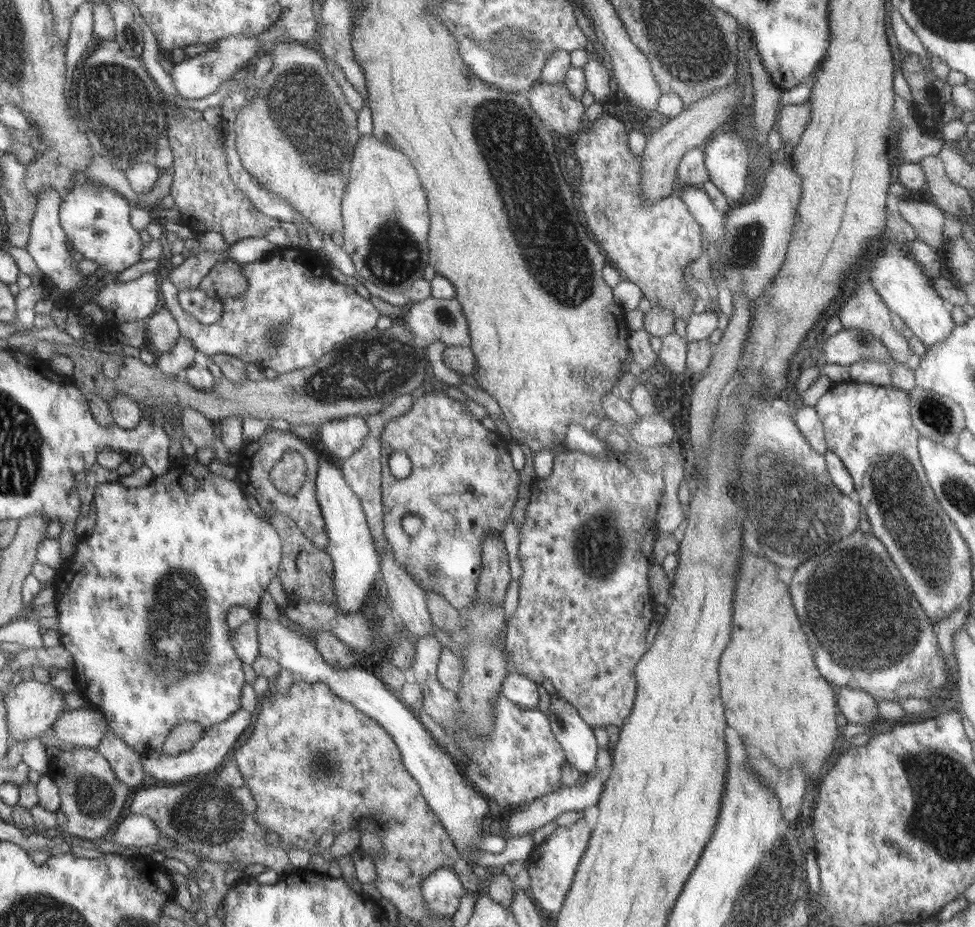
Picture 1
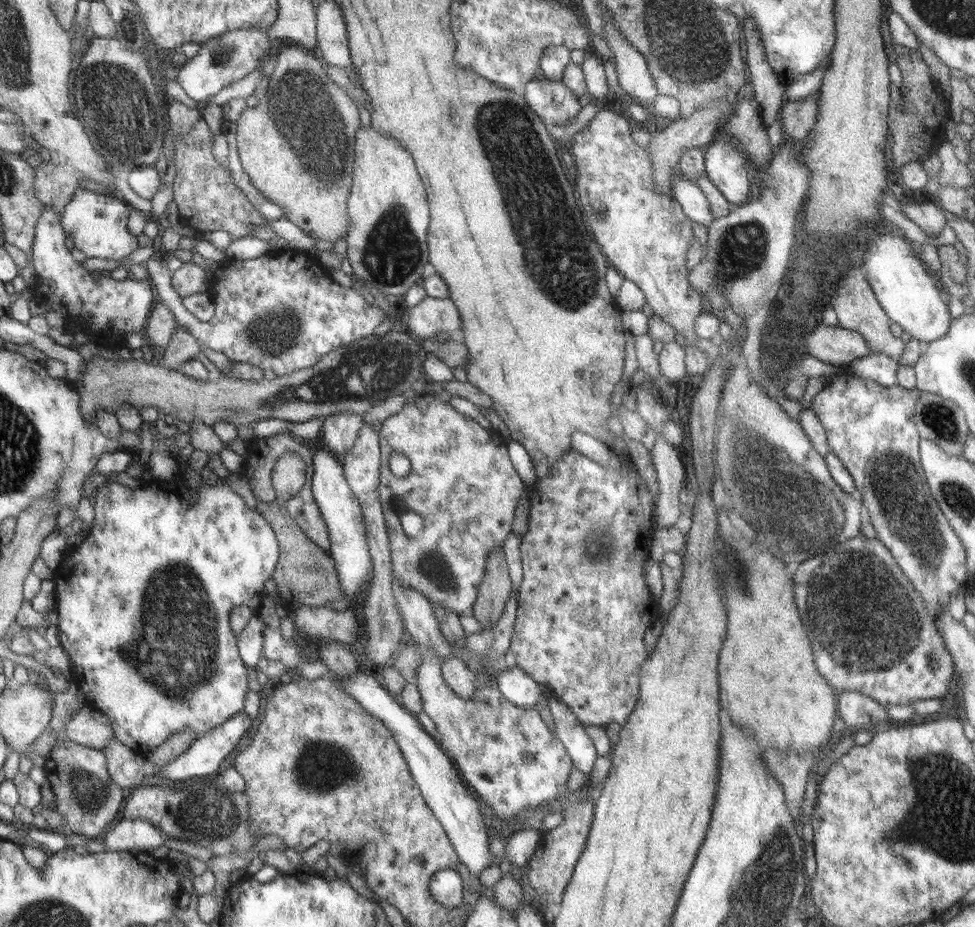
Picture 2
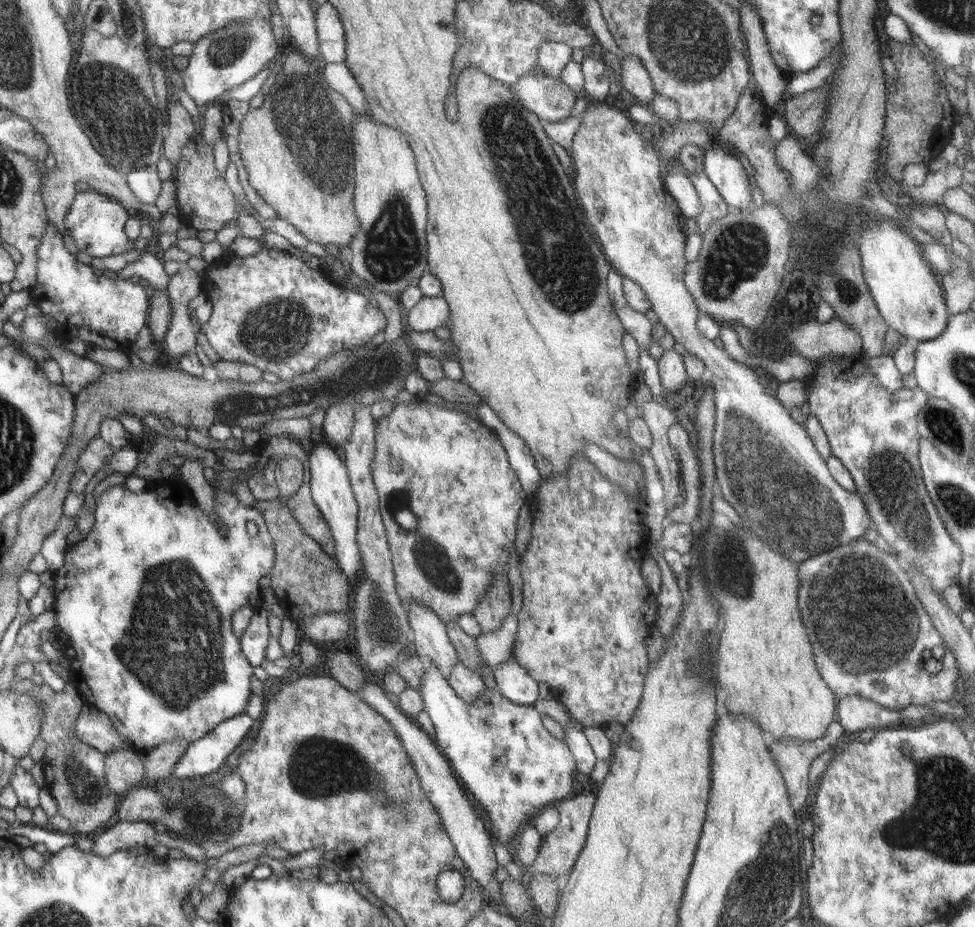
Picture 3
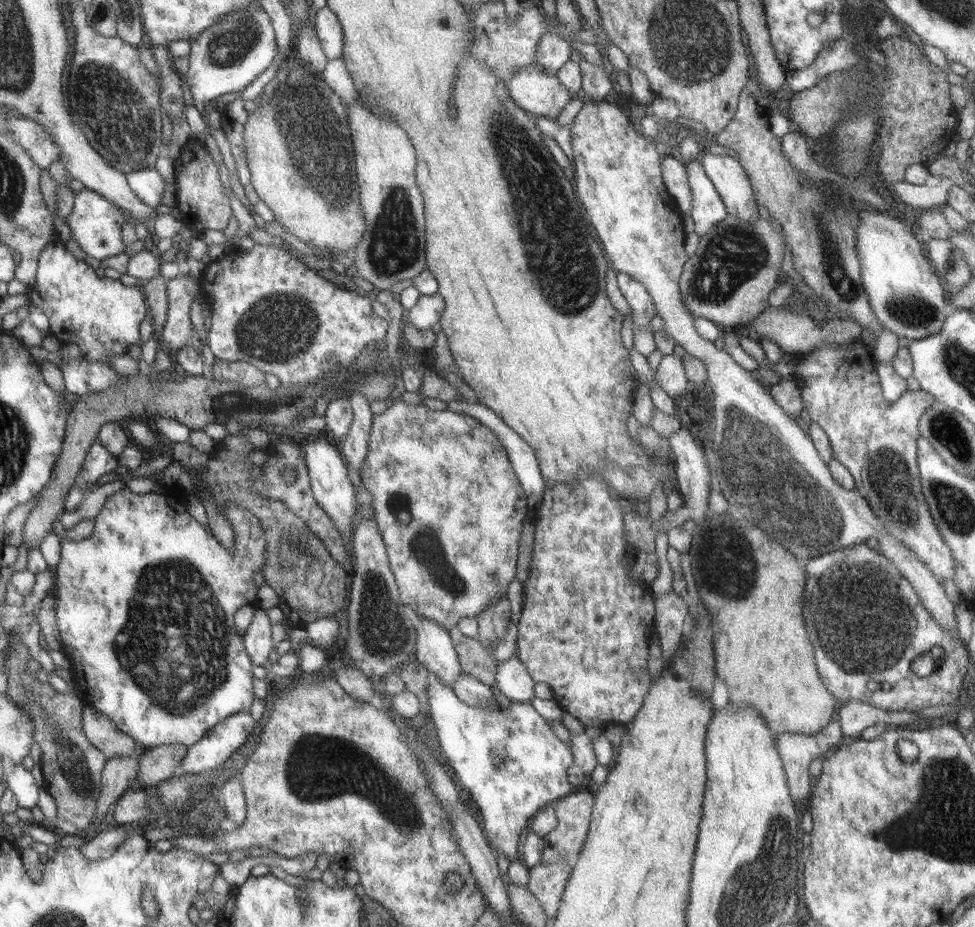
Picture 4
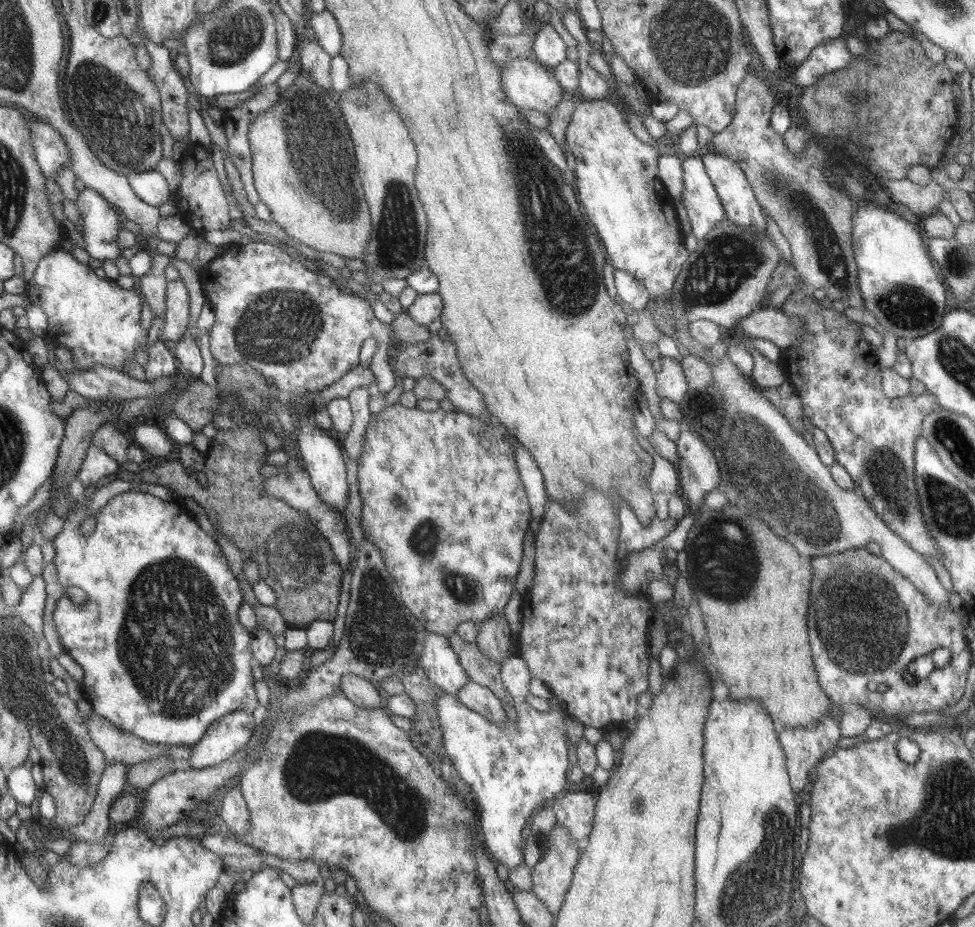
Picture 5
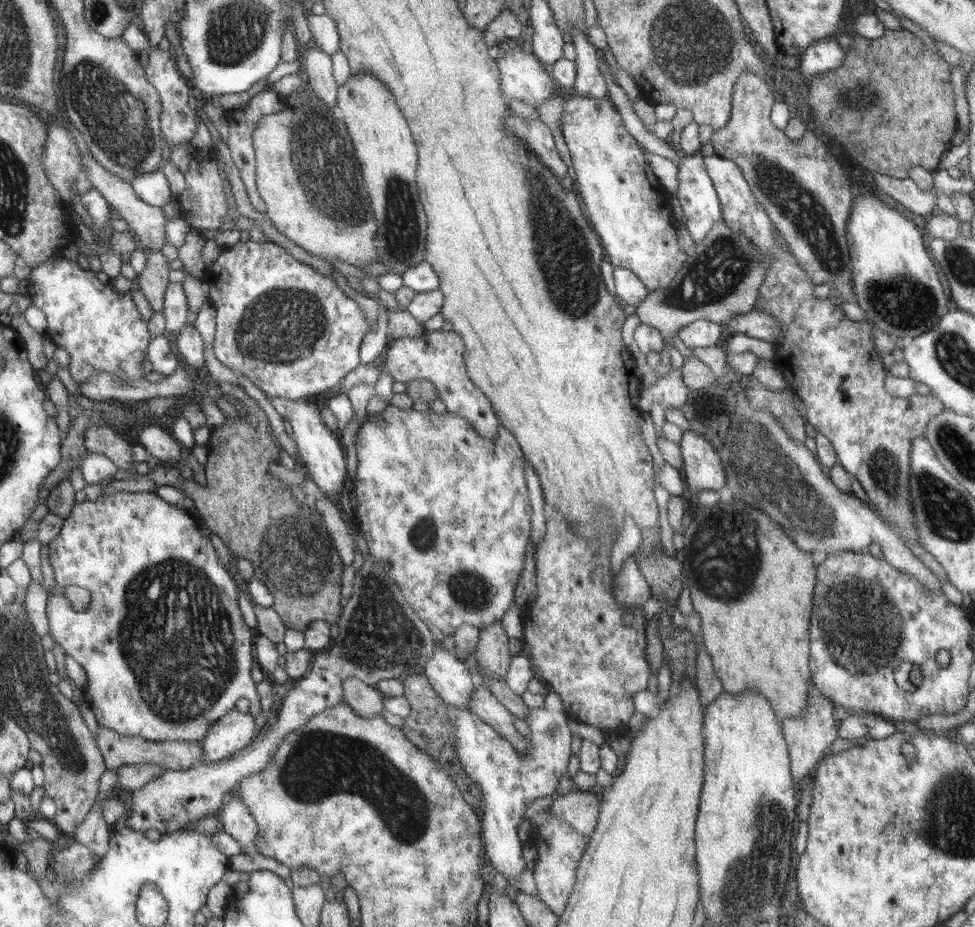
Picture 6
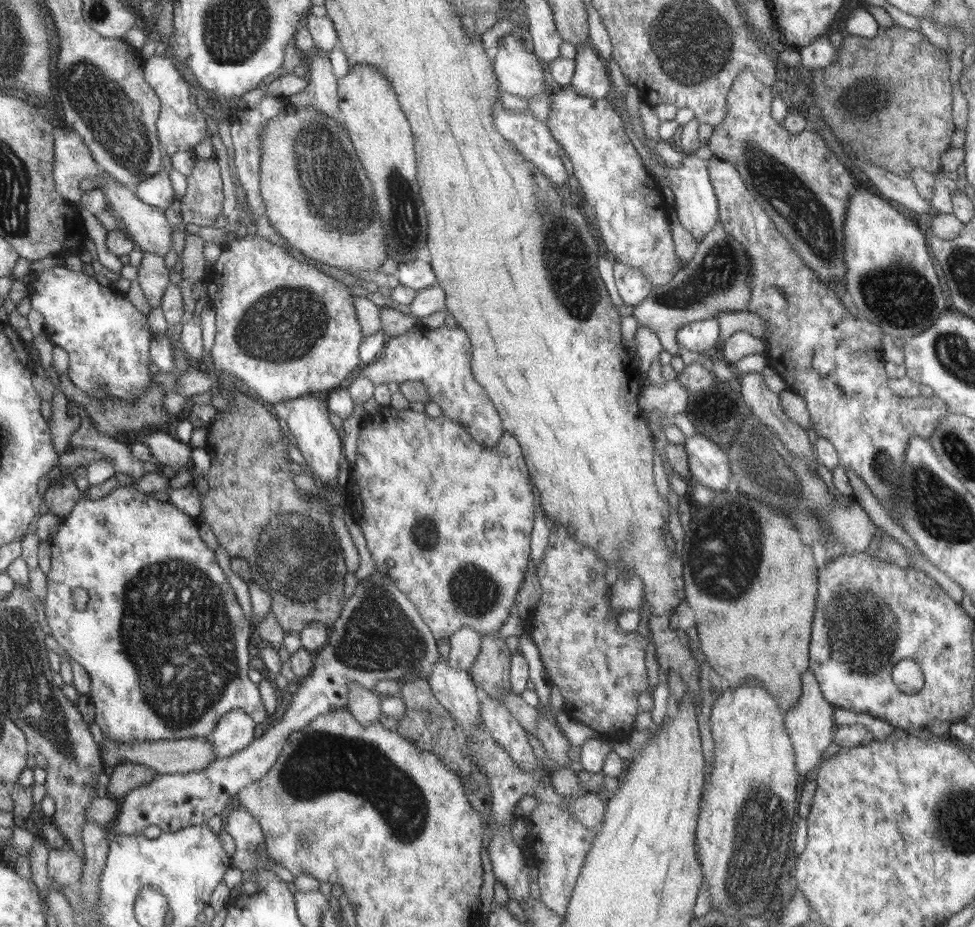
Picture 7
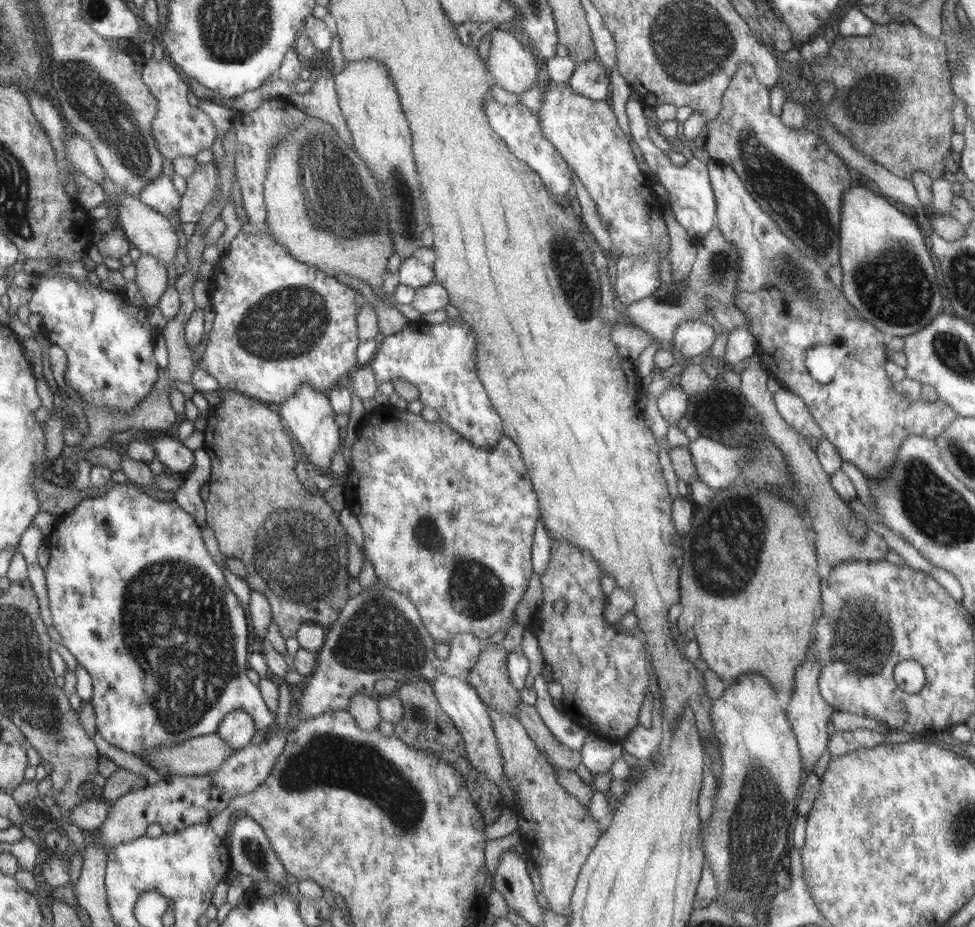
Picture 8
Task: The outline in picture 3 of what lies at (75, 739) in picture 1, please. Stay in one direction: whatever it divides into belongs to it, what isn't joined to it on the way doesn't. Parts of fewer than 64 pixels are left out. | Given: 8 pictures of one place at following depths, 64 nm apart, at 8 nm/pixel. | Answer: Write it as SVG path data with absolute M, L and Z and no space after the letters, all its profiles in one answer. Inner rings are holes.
M85 705L80 712L75 730L84 744L100 752L110 753L120 747L130 747L130 744L126 744L126 738L120 736L111 718L91 705Z

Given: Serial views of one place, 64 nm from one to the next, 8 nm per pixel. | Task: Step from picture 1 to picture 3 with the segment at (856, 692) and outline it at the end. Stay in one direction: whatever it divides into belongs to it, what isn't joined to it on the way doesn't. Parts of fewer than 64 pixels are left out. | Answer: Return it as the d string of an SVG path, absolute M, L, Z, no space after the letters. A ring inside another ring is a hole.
M844 696L838 708L840 724L848 738L855 738L866 728L886 728L902 724L900 712L890 712L876 702L860 696Z

